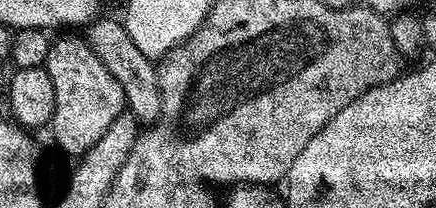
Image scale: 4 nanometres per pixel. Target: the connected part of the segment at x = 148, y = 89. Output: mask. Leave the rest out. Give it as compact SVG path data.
M100 18L86 29L85 39L93 52L101 58L101 62L117 78L117 86L121 86L126 107L138 118L140 125L151 126L163 114L163 95L159 85L159 69L156 61L137 48L129 36L124 21Z

